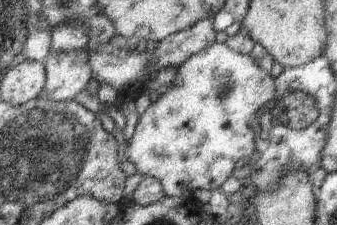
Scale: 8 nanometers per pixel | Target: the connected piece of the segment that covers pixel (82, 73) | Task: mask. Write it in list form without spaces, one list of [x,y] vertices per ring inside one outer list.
[[[88,50],[51,54],[46,60],[48,71],[47,98],[53,102],[73,102],[75,96],[87,90],[94,79],[91,54]]]

